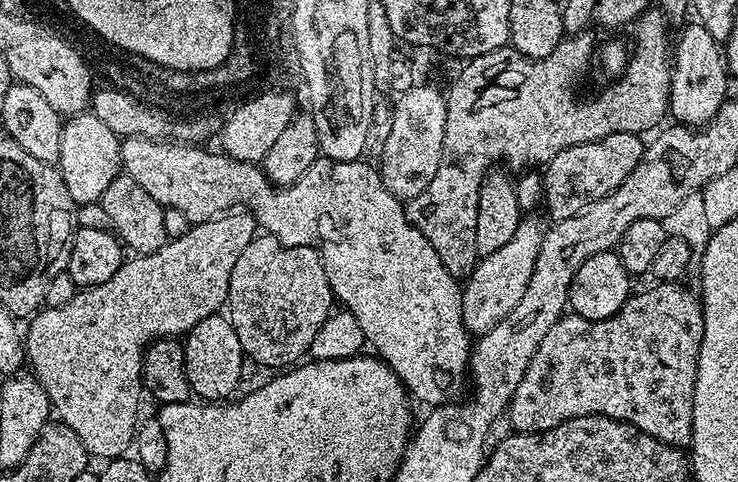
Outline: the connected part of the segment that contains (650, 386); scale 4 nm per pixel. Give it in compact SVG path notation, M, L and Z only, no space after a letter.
M656 282L653 288L645 292L629 295L628 300L610 318L601 320L587 320L575 314L561 316L546 338L538 342L538 350L534 350L534 358L530 358L530 366L526 366L526 374L522 374L522 382L518 382L518 390L514 390L512 400L506 409L506 420L513 424L516 432L545 432L570 418L579 416L609 416L615 420L624 420L633 424L638 430L666 442L670 446L684 450L691 445L692 427L694 426L694 382L698 374L698 350L702 346L702 330L704 329L704 309L700 303L700 297L680 282Z

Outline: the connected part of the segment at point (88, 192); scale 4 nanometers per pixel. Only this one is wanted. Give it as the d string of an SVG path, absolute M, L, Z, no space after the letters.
M85 110L64 120L62 154L58 167L66 182L66 190L70 190L73 205L100 201L106 186L110 186L110 182L121 175L120 141L121 137L91 111Z

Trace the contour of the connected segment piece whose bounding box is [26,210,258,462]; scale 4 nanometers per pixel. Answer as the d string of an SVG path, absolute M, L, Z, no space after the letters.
M247 210L225 212L224 215L215 216L212 220L207 220L201 224L193 224L186 234L182 234L182 238L169 240L167 244L162 246L162 250L158 250L154 254L133 255L131 258L125 259L123 266L118 270L118 274L114 274L114 278L110 278L110 282L102 282L93 288L81 288L74 294L74 298L70 298L70 302L66 302L66 306L44 308L31 317L30 323L32 325L26 328L27 363L30 368L32 364L33 369L31 368L31 371L36 379L40 381L40 385L46 390L55 415L59 417L63 424L70 426L70 430L74 430L74 434L78 434L78 438L82 438L82 446L86 446L89 457L101 456L101 461L107 462L123 457L127 453L124 451L129 451L132 448L132 439L136 433L138 417L141 415L139 412L140 396L142 397L144 349L154 340L183 337L191 328L198 326L198 322L202 322L202 318L217 315L225 307L228 298L228 287L230 286L230 273L234 271L234 262L238 262L238 254L242 254L242 250L246 250L246 246L250 246L252 237L257 235L257 232L258 225L255 215Z

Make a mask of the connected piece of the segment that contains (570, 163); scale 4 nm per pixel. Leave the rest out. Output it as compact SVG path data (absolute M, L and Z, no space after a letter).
M635 132L626 134L610 134L601 140L586 142L578 146L570 146L562 150L543 169L544 177L544 198L543 207L548 207L548 212L552 215L553 221L574 218L590 202L598 202L598 198L606 198L626 178L630 178L630 170L638 166L638 162L644 159L646 144Z

